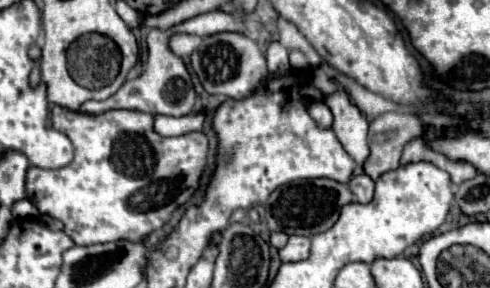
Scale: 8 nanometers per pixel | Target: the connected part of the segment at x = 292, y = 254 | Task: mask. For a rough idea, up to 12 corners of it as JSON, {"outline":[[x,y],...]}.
{"outline":[[290,236],[278,250],[282,262],[300,262],[310,254],[310,238]]}

